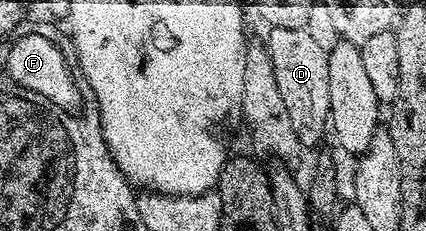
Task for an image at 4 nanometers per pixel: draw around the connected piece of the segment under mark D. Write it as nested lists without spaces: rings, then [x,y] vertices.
[[[271,27],[267,31],[266,47],[269,58],[273,61],[274,77],[278,82],[278,90],[282,92],[290,121],[294,124],[298,140],[305,148],[316,146],[330,130],[330,64],[328,51],[322,49],[307,28]]]

